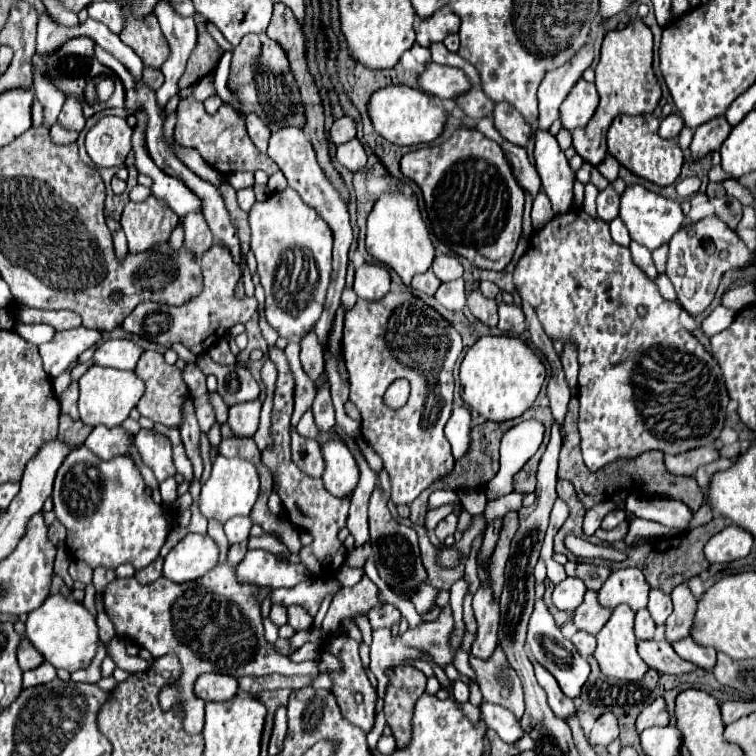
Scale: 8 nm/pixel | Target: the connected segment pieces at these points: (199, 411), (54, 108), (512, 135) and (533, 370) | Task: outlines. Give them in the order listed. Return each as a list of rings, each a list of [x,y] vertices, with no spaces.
[[[209,393],[193,399],[193,403],[195,403],[195,415],[197,415],[197,421],[199,421],[201,433],[207,435],[207,431],[215,425],[215,409],[209,401]]]
[[[39,69],[33,71],[33,89],[35,89],[35,97],[45,109],[45,125],[51,127],[57,121],[57,115],[65,103],[65,93]]]
[[[497,103],[493,111],[493,121],[495,121],[495,129],[501,133],[505,141],[519,147],[527,145],[533,129],[515,107],[511,107],[509,103]]]
[[[487,335],[467,351],[459,377],[463,387],[461,397],[471,409],[485,419],[507,421],[523,415],[533,405],[545,381],[545,365],[523,339],[509,335]]]

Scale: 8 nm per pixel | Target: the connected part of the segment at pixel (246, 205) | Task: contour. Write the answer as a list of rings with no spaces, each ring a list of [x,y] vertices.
[[[251,187],[249,189],[241,189],[241,191],[237,191],[237,199],[239,199],[241,209],[249,211],[253,207],[253,203],[255,203],[255,193],[253,193]]]

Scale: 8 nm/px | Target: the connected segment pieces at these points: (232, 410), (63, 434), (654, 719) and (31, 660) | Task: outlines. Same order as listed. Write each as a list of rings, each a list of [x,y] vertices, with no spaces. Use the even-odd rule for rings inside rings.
[[[253,399],[247,403],[237,403],[229,407],[229,427],[235,431],[239,437],[253,437],[259,425],[259,411],[261,411],[261,401]]]
[[[61,415],[61,421],[59,421],[59,437],[61,441],[77,447],[77,445],[83,445],[83,441],[87,439],[87,435],[91,433],[93,427],[85,425],[83,421],[73,421],[69,415]]]
[[[659,697],[649,707],[645,707],[641,711],[641,715],[637,717],[637,731],[641,733],[647,727],[653,727],[653,725],[661,725],[663,727],[667,723],[669,723],[669,713],[667,713],[667,707],[665,707],[665,699]]]
[[[23,639],[21,641],[19,651],[17,651],[17,659],[19,659],[19,665],[21,665],[23,671],[35,669],[35,667],[39,667],[45,661],[41,655],[37,655],[37,649],[31,645],[29,639]]]

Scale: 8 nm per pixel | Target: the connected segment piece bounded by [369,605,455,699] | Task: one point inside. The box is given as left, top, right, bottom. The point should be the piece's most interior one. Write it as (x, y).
(387, 652)

